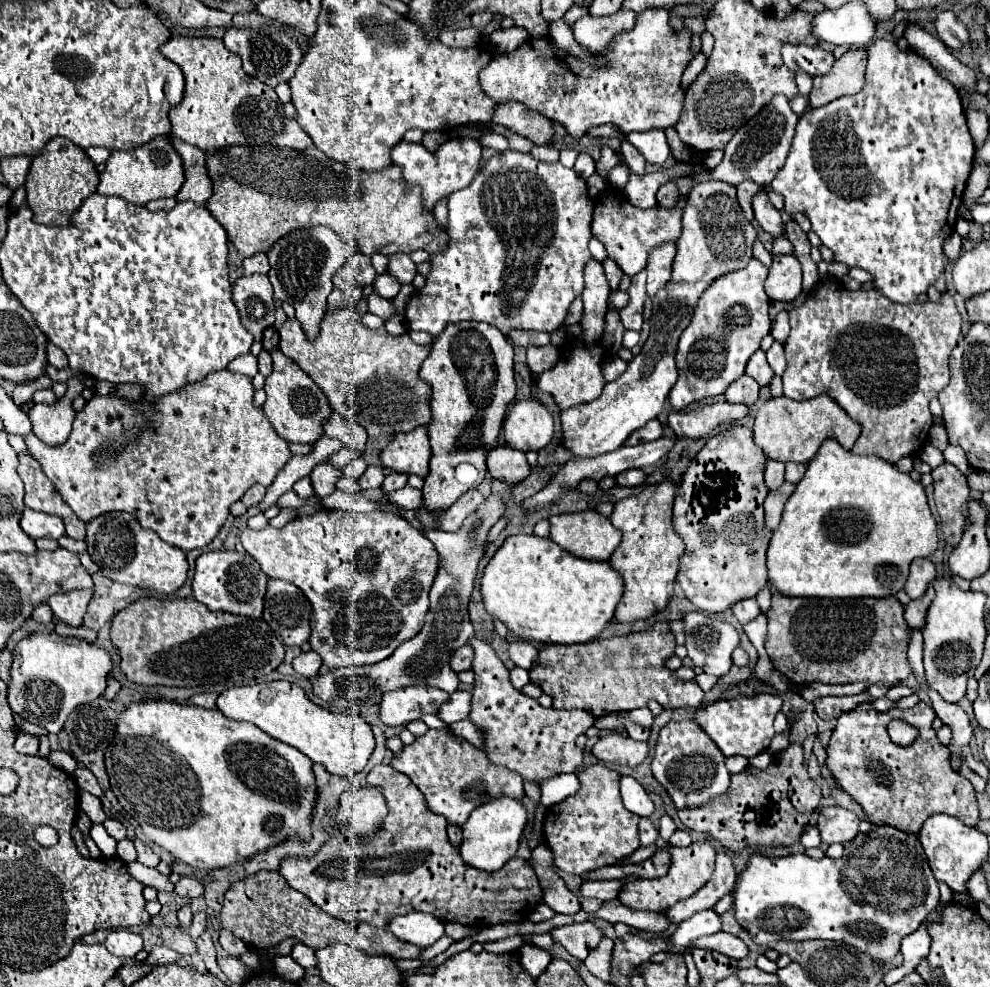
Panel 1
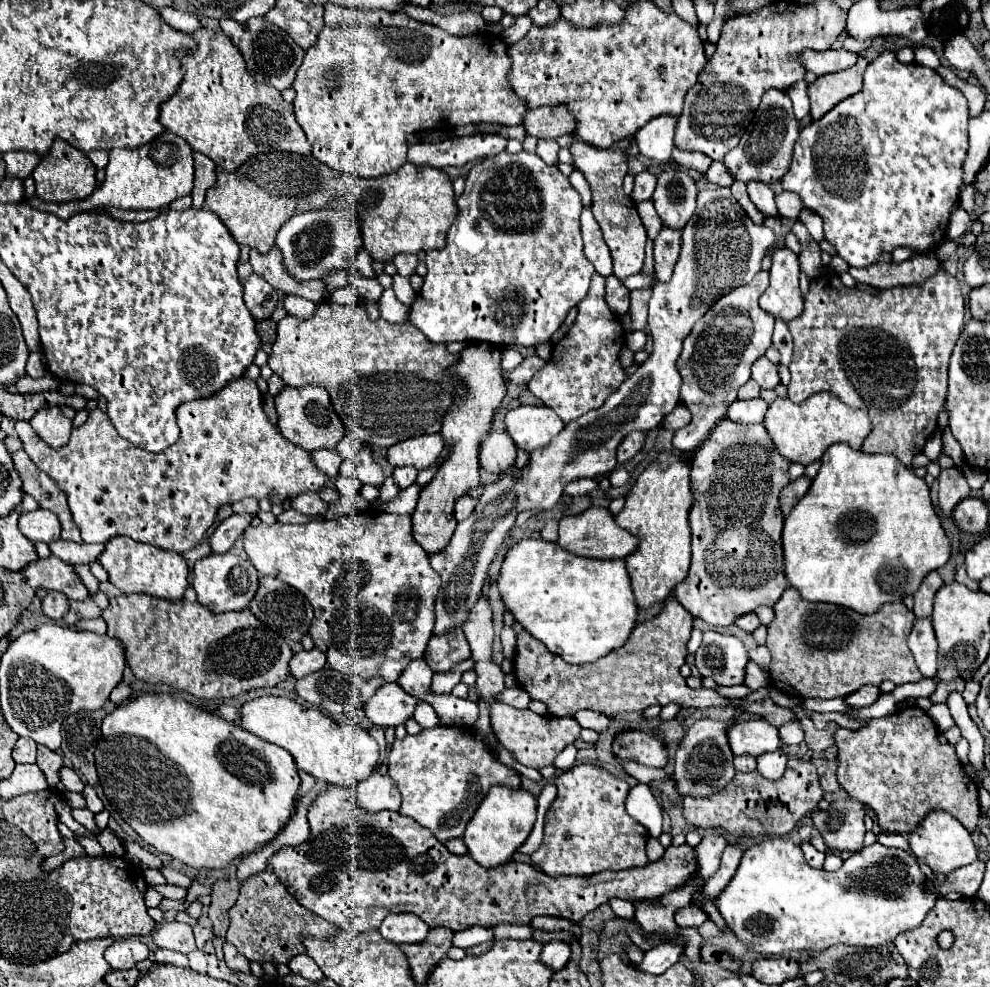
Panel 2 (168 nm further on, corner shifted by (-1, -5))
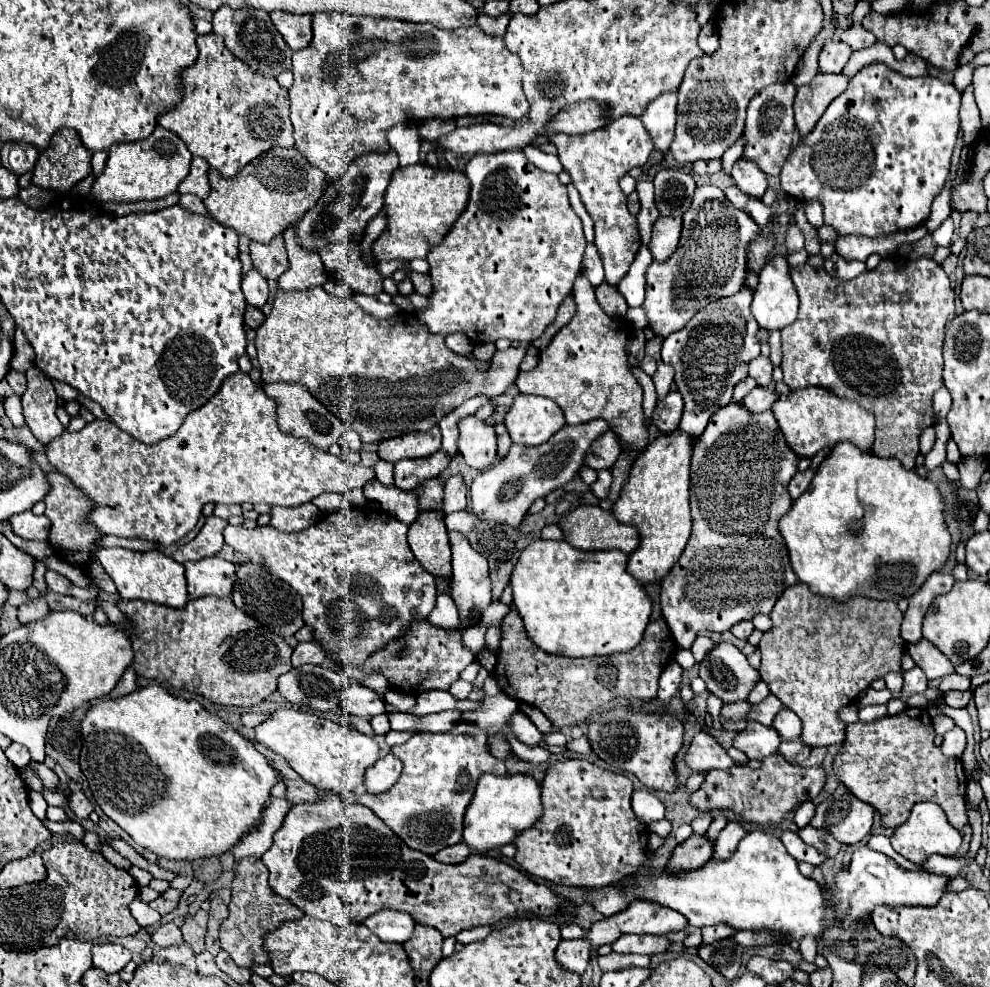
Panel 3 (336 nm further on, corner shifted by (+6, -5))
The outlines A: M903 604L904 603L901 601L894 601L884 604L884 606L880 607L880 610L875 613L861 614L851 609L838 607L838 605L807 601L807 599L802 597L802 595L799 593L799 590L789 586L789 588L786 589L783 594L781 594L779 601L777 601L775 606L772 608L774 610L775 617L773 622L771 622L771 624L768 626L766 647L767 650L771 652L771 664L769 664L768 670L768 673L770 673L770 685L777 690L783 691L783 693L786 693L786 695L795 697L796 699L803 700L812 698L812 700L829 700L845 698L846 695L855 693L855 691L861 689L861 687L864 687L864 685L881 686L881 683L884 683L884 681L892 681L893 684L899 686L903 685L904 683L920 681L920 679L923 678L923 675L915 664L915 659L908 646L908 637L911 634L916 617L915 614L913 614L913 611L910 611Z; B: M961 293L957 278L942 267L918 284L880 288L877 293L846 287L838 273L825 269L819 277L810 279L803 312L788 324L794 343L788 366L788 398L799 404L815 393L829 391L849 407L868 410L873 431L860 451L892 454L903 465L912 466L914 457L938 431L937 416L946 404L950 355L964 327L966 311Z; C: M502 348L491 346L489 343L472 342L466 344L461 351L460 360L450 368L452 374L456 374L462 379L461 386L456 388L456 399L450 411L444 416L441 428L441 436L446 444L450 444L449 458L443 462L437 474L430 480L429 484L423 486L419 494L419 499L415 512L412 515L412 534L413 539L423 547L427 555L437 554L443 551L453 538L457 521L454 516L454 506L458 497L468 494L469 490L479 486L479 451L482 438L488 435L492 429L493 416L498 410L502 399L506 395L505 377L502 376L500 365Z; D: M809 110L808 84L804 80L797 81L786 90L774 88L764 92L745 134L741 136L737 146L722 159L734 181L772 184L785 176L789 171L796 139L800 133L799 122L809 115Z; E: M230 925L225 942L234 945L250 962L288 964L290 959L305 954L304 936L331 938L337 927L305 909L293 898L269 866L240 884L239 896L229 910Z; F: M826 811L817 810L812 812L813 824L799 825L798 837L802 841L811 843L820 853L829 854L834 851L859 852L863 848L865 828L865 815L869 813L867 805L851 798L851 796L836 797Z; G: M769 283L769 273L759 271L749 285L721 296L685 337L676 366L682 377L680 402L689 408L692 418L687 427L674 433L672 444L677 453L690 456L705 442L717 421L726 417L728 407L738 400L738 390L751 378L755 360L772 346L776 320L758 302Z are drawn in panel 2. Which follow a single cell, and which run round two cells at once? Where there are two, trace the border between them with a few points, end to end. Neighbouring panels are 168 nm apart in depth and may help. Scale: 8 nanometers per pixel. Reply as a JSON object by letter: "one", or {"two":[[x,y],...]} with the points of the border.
{"A":"one","B":"one","C":"one","D":{"two":[[786,90],[791,101],[793,114],[798,122]]},"E":"one","F":{"two":[[813,824],[822,838],[830,851]]},"G":"one"}

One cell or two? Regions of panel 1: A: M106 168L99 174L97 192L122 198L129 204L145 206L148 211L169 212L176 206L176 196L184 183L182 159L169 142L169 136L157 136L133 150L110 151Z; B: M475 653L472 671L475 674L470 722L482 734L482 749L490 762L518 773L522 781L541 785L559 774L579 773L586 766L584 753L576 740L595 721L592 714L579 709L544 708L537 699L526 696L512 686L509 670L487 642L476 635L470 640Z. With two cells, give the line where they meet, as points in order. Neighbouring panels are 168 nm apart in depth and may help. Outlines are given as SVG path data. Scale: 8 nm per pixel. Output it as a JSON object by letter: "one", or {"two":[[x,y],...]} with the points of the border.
{"A":{"two":[[175,197],[169,196],[152,199],[144,205]]},"B":"one"}

